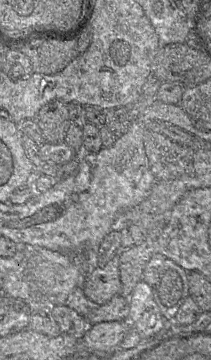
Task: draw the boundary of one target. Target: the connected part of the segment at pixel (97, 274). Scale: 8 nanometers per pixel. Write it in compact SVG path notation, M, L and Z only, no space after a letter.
M116 254L105 266L96 267L86 276L82 289L93 305L103 305L120 294L119 258L120 254Z

